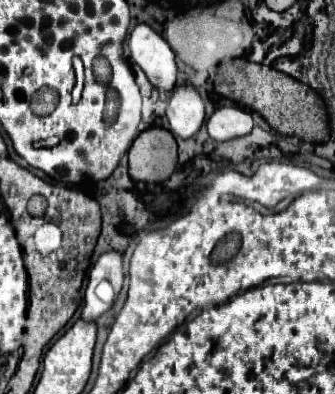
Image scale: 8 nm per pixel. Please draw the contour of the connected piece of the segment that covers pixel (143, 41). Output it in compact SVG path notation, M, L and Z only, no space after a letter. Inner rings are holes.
M138 24L130 34L130 54L132 60L144 70L150 84L160 92L160 96L172 92L176 86L178 70L174 52L160 34L156 34L146 24Z

